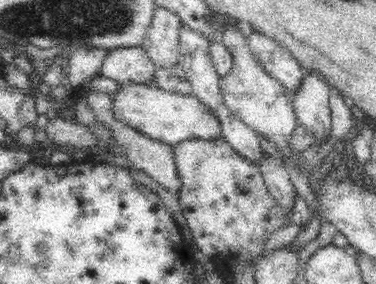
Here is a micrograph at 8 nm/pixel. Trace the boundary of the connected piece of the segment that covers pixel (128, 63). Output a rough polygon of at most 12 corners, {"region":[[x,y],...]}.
{"region":[[142,46],[106,50],[100,76],[149,83],[153,60]]}

